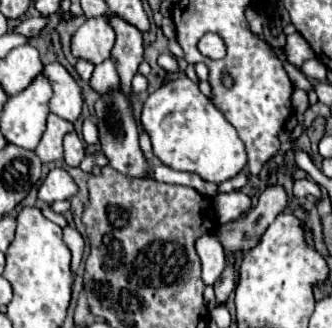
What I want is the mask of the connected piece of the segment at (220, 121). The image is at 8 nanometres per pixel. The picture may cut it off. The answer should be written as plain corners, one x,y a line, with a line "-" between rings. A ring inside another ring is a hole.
189,77
171,79
151,93
143,103
141,125
151,137
155,157
175,171
195,173
203,181
219,185
247,165
247,151
235,127

